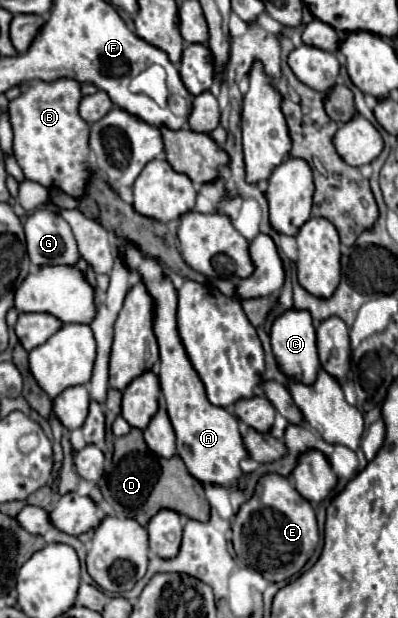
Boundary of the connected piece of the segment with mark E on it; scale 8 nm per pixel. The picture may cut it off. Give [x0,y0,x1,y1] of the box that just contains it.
[232,474,318,582]

